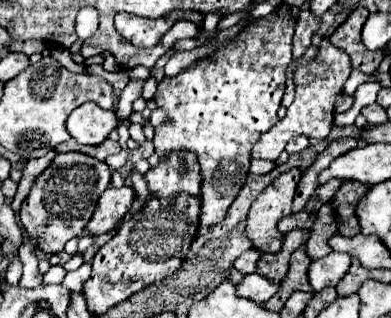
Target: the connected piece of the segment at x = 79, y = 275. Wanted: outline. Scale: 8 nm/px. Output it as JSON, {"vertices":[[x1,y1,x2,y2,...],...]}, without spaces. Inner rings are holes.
{"vertices":[[83,264,79,270,69,272,69,274,65,276,63,284,65,284,71,292,81,292,81,288,83,288,85,280,89,278,89,274,91,274,91,264]]}

